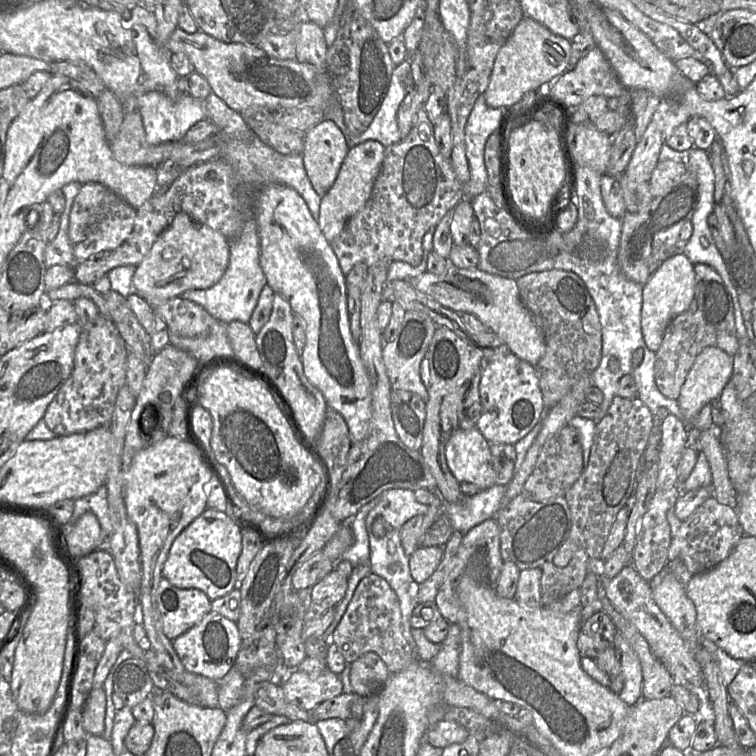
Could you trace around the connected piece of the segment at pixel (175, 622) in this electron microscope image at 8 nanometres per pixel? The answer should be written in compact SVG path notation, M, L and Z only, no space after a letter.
M162 577L157 605L166 636L173 641L198 624L212 611L211 602L203 591L178 588Z

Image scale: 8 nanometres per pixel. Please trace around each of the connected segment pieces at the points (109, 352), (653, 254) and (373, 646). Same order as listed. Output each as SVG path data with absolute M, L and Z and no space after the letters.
M101 315L89 328L81 328L74 351L73 371L48 405L43 417L47 427L57 436L67 436L108 426L117 393L126 383L125 364L128 352L110 319Z
M693 172L684 175L655 196L651 203L637 213L625 212L621 223L621 237L617 263L629 280L644 285L657 268L676 252L676 243L682 225L691 221L698 203L698 181Z
M372 572L359 582L330 641L349 664L367 652L376 653L386 664L390 674L402 671L415 658L414 650L403 635L397 595L387 581Z

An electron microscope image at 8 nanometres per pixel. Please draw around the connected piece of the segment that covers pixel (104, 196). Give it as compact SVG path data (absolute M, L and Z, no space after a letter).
M96 182L82 184L72 203L68 226L68 237L76 262L119 247L132 232L135 218L136 209L106 186Z

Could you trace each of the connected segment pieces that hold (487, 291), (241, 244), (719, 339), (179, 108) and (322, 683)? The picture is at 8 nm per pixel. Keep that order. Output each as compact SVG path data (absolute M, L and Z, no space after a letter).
M449 266L442 274L433 274L426 270L405 281L448 309L477 316L508 346L512 354L529 364L535 366L544 355L543 332L535 317L522 303L516 280L493 275L478 268Z
M254 217L248 219L240 234L229 241L229 253L228 267L215 285L206 289L188 290L180 297L199 304L223 324L235 320L248 324L261 290L267 284L260 266L260 241Z
M694 264L695 289L688 309L675 316L667 325L659 349L655 352L654 379L658 390L677 400L696 357L707 347L721 349L733 356L739 341L735 330L732 298L720 275L709 265Z
M152 91L139 95L137 101L146 140L153 145L181 140L192 126L207 118L205 100L194 98L189 94L180 94L171 98L162 92Z
M327 668L317 677L296 669L292 671L282 690L289 702L311 712L323 701L340 695L343 686L339 675Z

